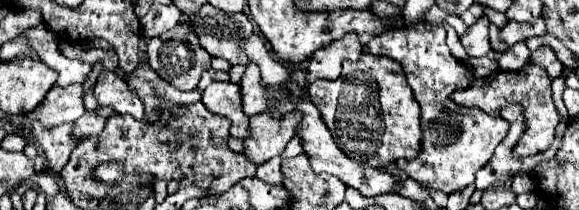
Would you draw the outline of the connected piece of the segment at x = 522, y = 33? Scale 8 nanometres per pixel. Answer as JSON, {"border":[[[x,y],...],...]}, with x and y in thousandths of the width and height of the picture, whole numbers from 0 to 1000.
{"border":[[[927,86],[921,114],[914,105],[886,105],[879,95],[879,114],[865,143],[865,181],[876,200],[876,219],[886,219],[889,200],[903,200],[917,171],[927,171],[927,162],[941,162],[945,152],[945,114],[934,86]]]}

